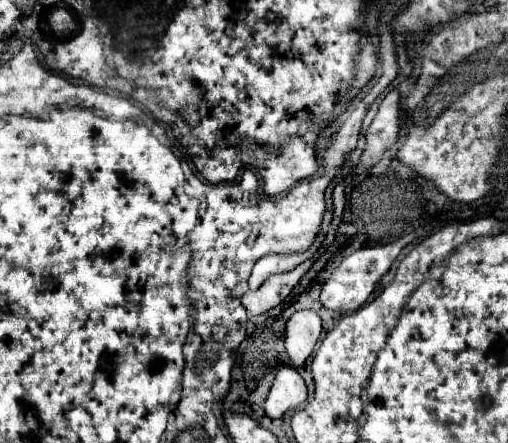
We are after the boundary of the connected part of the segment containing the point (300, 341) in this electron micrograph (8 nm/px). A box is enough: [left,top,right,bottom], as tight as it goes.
[286,311,322,367]

